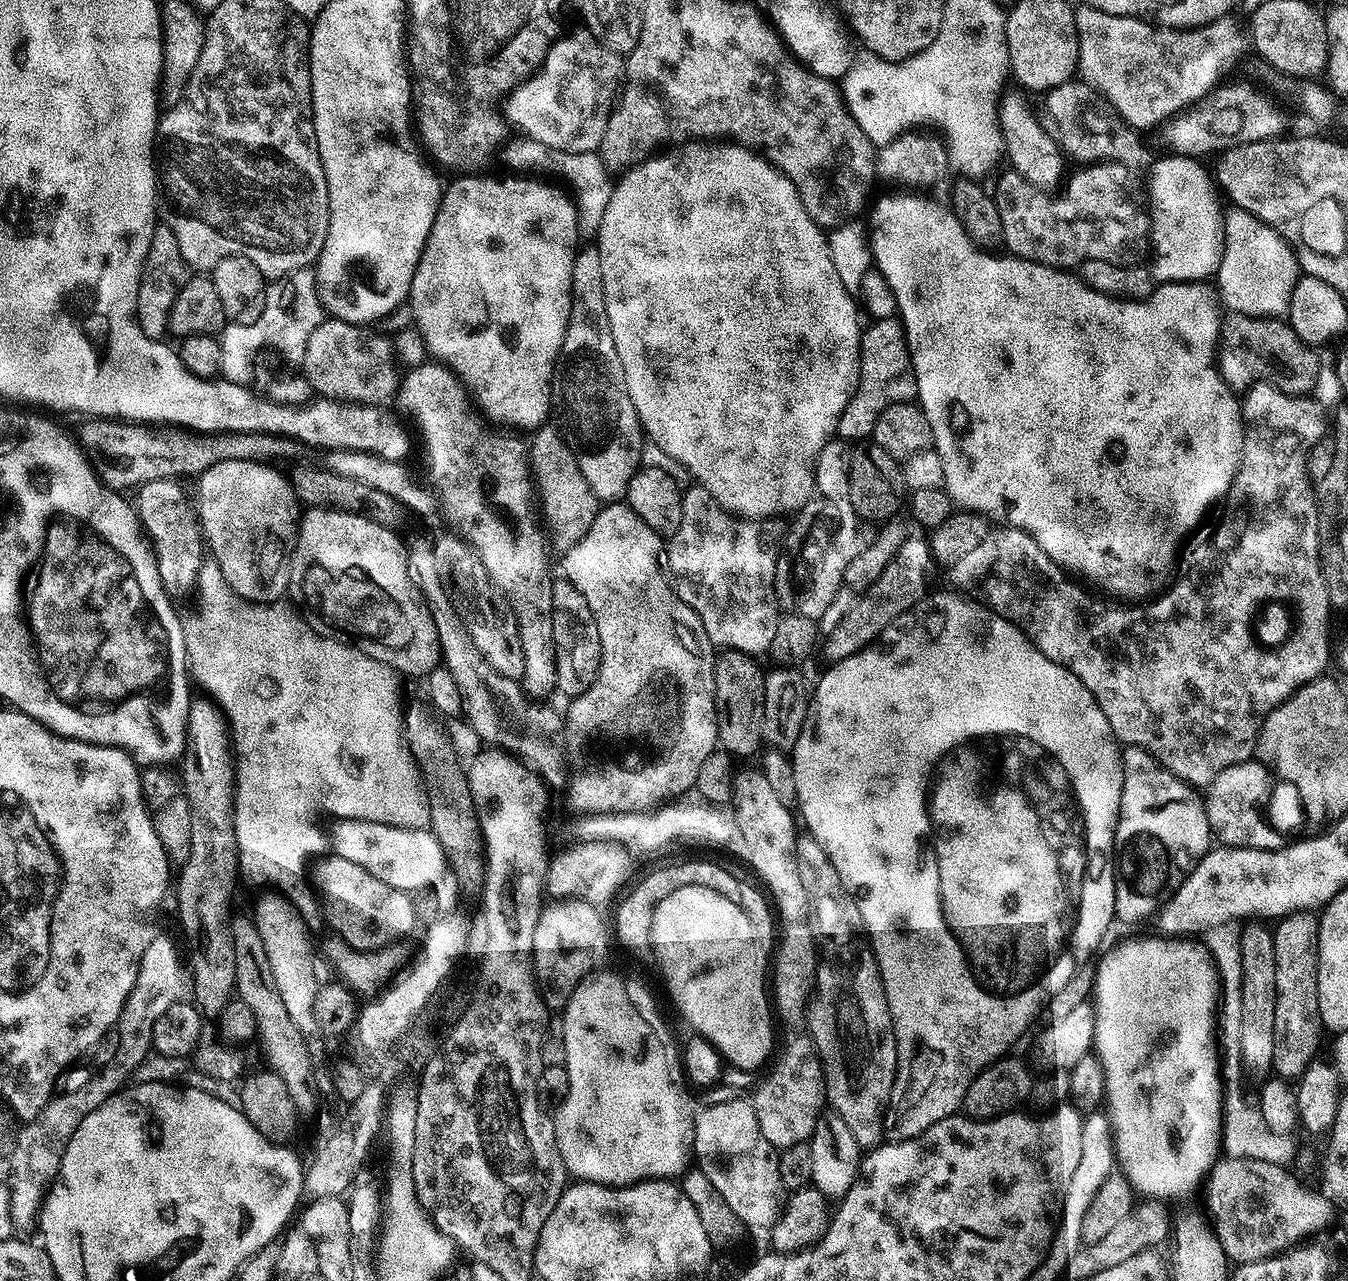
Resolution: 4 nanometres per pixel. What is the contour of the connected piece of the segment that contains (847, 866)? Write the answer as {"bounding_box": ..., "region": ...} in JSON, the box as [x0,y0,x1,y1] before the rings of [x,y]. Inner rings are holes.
{"bounding_box":[790,591,1124,1142],"region":[[[933,591],[911,612],[904,613],[899,626],[887,628],[875,644],[850,654],[850,658],[835,661],[831,665],[832,669],[817,682],[816,693],[814,691],[811,693],[808,713],[798,734],[798,742],[790,749],[792,778],[796,787],[795,803],[800,804],[800,816],[808,827],[805,828],[807,835],[812,836],[829,856],[844,891],[848,894],[856,892],[857,900],[854,908],[863,931],[865,933],[868,931],[868,936],[872,939],[870,951],[876,958],[880,980],[884,983],[886,1002],[890,1006],[892,1029],[896,1035],[896,1081],[890,1094],[888,1111],[884,1114],[884,1135],[892,1142],[914,1140],[947,1116],[957,1115],[966,1098],[966,1090],[970,1090],[970,1082],[974,1082],[974,1078],[983,1068],[995,1064],[1007,1053],[1004,1051],[1035,1022],[1036,1015],[1039,1012],[1041,1015],[1047,1009],[1050,998],[1054,998],[1054,994],[1058,994],[1058,990],[1062,990],[1062,986],[1070,982],[1078,965],[1089,963],[1101,951],[1100,943],[1116,920],[1116,827],[1120,817],[1124,771],[1120,765],[1122,748],[1115,734],[1110,730],[1110,722],[1106,722],[1106,714],[1102,714],[1094,694],[1086,690],[1081,680],[1074,674],[1070,674],[1066,666],[1046,658],[1046,654],[1042,654],[1042,650],[1038,650],[1038,646],[1030,642],[1028,635],[1017,624],[1012,624],[997,612],[992,612],[981,601],[969,598],[959,591],[951,591],[936,593]],[[972,732],[1024,732],[1024,736],[1032,736],[1032,740],[1040,740],[1040,744],[1052,748],[1052,752],[1058,753],[1060,760],[1068,764],[1068,772],[1072,772],[1072,780],[1076,780],[1076,792],[1080,792],[1080,800],[1084,800],[1084,816],[1088,816],[1088,849],[1090,849],[1088,877],[1090,878],[1084,884],[1080,928],[1076,928],[1076,944],[1072,944],[1073,950],[1076,951],[1078,965],[1074,963],[1072,956],[1064,956],[1064,960],[1060,960],[1060,964],[1056,964],[1056,968],[1048,972],[1048,980],[1044,980],[1040,988],[1032,988],[1032,992],[1024,992],[1024,996],[1019,996],[1017,1000],[992,1000],[988,996],[983,996],[977,990],[976,984],[968,980],[968,975],[964,972],[964,963],[960,961],[960,952],[956,952],[956,944],[948,940],[948,932],[944,932],[944,924],[940,924],[940,907],[936,904],[936,868],[932,868],[932,860],[927,860],[920,849],[920,832],[924,832],[924,808],[920,805],[920,796],[924,796],[924,772],[928,772],[928,764],[932,764],[932,760],[936,760],[936,756],[940,756],[940,752],[944,752],[948,744],[956,744],[956,740],[964,740],[964,736]]]}

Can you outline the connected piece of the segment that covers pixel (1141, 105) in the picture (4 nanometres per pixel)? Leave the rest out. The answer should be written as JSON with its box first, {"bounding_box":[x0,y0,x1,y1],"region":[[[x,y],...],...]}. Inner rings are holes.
{"bounding_box":[1075,2,1246,130],"region":[[[1086,2],[1081,3],[1081,8],[1077,7],[1075,13],[1080,55],[1079,79],[1099,92],[1108,101],[1108,107],[1137,130],[1156,128],[1163,120],[1171,121],[1177,114],[1201,103],[1221,81],[1228,78],[1223,76],[1230,75],[1239,66],[1244,56],[1244,44],[1246,48],[1245,29],[1232,14],[1201,28],[1173,28],[1157,26],[1139,16],[1106,14],[1091,8]]]}

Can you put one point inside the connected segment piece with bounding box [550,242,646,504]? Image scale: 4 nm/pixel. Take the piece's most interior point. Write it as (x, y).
(594, 415)

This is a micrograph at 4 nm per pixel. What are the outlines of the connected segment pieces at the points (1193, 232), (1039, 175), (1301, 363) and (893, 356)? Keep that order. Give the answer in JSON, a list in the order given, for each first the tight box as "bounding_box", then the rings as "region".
[{"bounding_box":[1146,155,1224,284],"region":[[[1167,155],[1161,160],[1153,159],[1147,169],[1146,200],[1150,205],[1150,244],[1154,252],[1157,252],[1156,265],[1151,265],[1150,268],[1152,278],[1160,284],[1182,284],[1191,280],[1204,282],[1215,277],[1224,253],[1221,197],[1209,173],[1208,176],[1204,173],[1199,159]]]},{"bounding_box":[996,91,1066,189],"region":[[[1005,91],[1001,95],[1000,104],[996,107],[998,122],[1004,139],[1004,156],[1006,160],[1012,163],[1009,164],[1011,171],[1016,172],[1022,178],[1026,178],[1026,182],[1030,182],[1036,188],[1055,189],[1065,175],[1066,157],[1055,135],[1045,127],[1042,120],[1042,125],[1040,125],[1039,118],[1032,113],[1032,104],[1027,100],[1029,97],[1023,91],[1015,91]]]},{"bounding_box":[1218,314,1320,396],"region":[[[1232,314],[1226,320],[1218,367],[1222,378],[1237,394],[1255,384],[1269,384],[1291,396],[1308,396],[1320,376],[1316,352],[1317,349],[1304,342],[1283,319]]]},{"bounding_box":[836,319,916,442],"region":[[[899,319],[875,320],[860,334],[860,382],[856,393],[846,402],[842,418],[836,427],[836,436],[841,441],[864,442],[878,422],[878,414],[886,406],[907,404],[916,400],[916,379],[909,374],[908,344],[904,341],[904,329]]]}]

